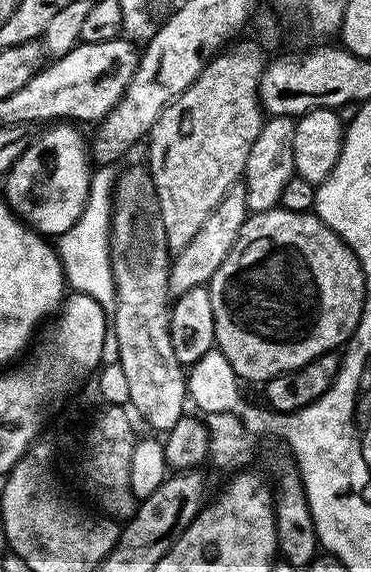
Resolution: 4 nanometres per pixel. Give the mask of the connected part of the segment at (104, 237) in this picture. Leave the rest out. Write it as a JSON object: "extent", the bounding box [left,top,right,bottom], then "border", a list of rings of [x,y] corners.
{"extent":[56,165,117,312],"border":[[[102,165],[101,175],[92,179],[89,199],[75,224],[56,239],[57,254],[63,264],[65,281],[70,291],[91,296],[107,312],[117,309],[117,289],[109,255],[109,236],[113,225],[113,191],[115,173],[112,165]]]}

